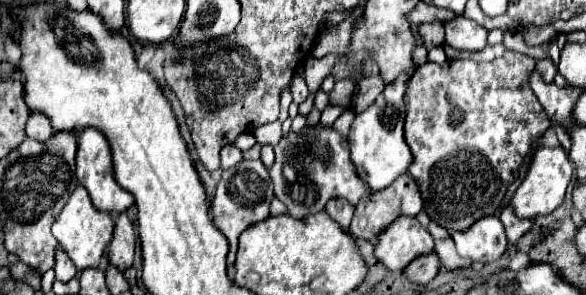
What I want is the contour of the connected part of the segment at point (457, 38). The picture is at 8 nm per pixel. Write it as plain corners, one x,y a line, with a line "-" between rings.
454,16
450,22
444,22
444,28
446,28
446,44
450,44
456,50
480,52
486,46
488,32
474,20

